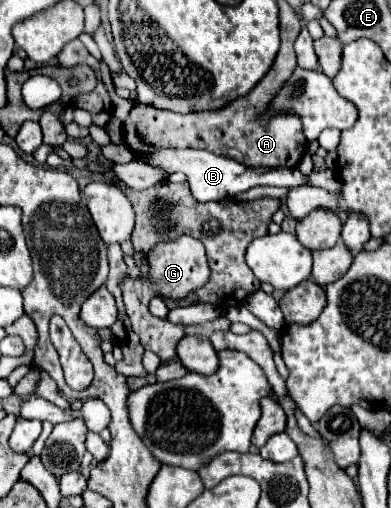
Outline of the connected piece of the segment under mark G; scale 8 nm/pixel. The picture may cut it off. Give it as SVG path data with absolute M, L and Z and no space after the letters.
M183 234L175 240L165 240L165 242L155 244L155 248L151 250L151 254L147 258L147 264L149 264L149 274L147 276L131 278L127 274L123 278L123 282L121 282L123 302L125 302L125 308L127 308L127 316L133 324L133 332L139 336L143 348L155 352L161 358L161 362L169 362L177 356L175 346L185 336L185 326L173 324L167 318L153 316L149 312L149 302L155 296L171 296L171 298L179 300L179 298L187 296L189 292L193 292L195 288L203 286L207 282L207 276L209 276L205 248L199 240Z

